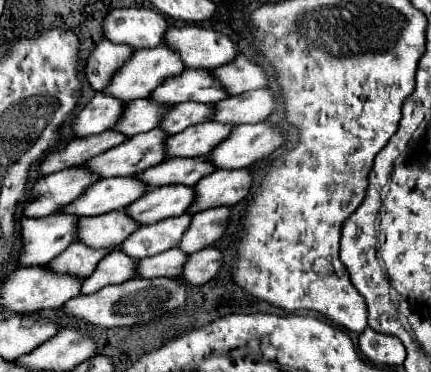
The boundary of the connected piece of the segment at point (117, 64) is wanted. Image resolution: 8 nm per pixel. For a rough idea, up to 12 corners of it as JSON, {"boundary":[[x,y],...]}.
{"boundary":[[100,41],[86,63],[86,77],[104,91],[134,47]]}

